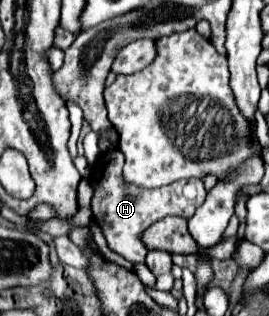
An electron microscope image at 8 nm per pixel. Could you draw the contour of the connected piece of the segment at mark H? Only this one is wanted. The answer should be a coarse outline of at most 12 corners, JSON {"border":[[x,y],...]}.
{"border":[[119,149],[89,181],[93,219],[109,249],[143,263],[141,235],[167,215],[189,219],[201,179],[157,189],[125,183]]}

